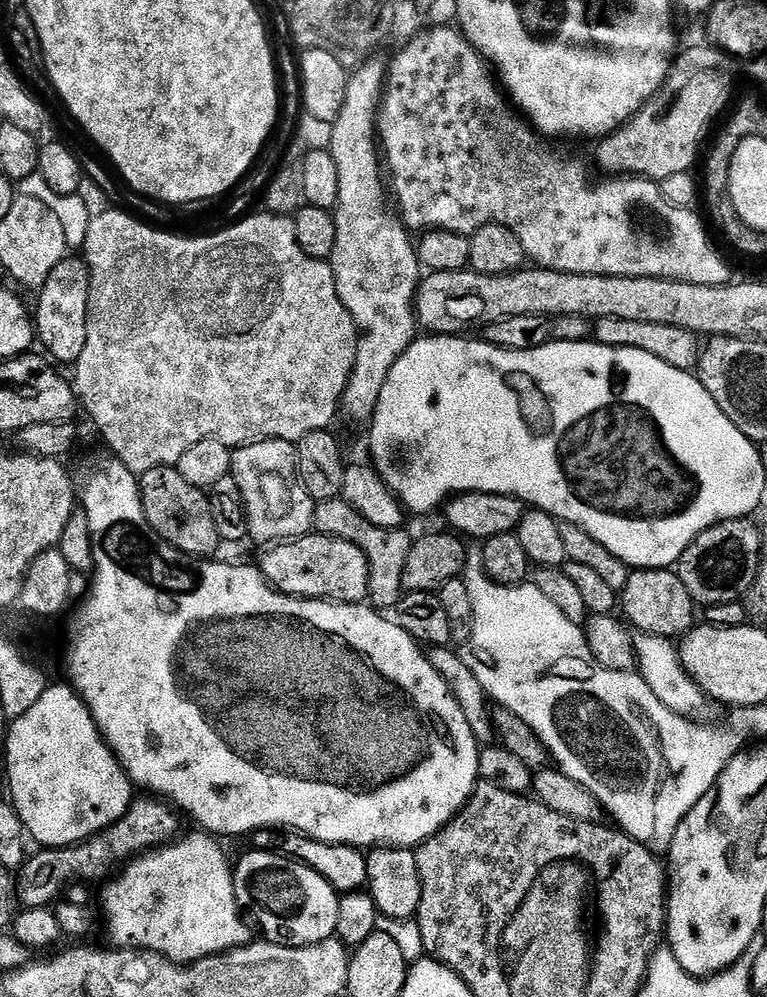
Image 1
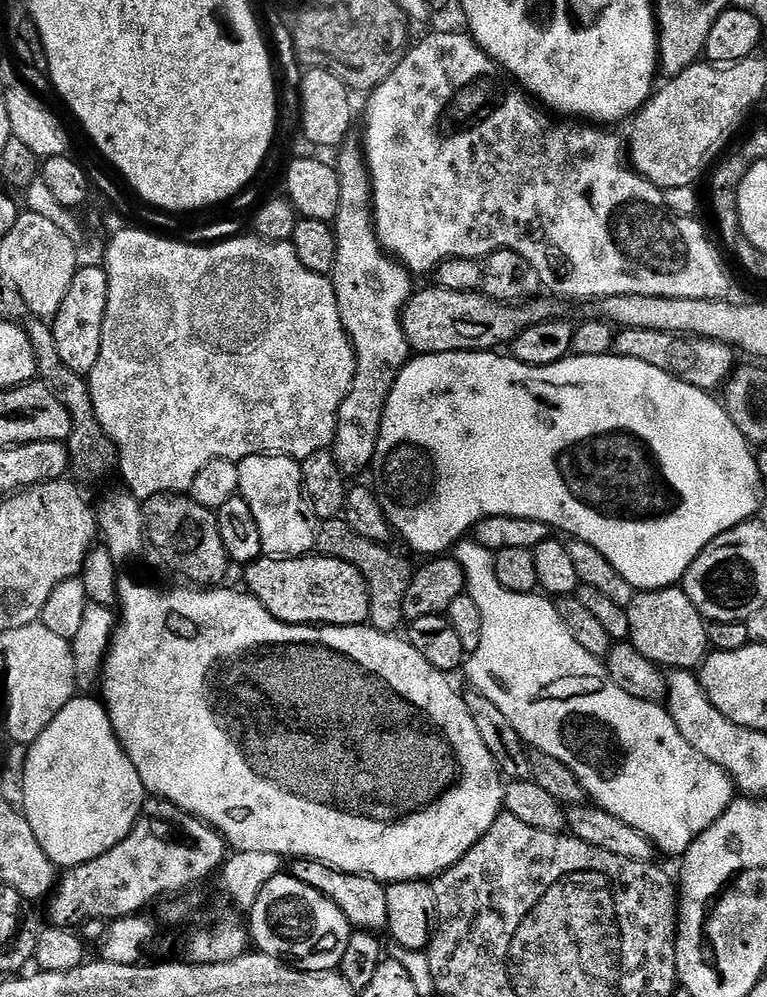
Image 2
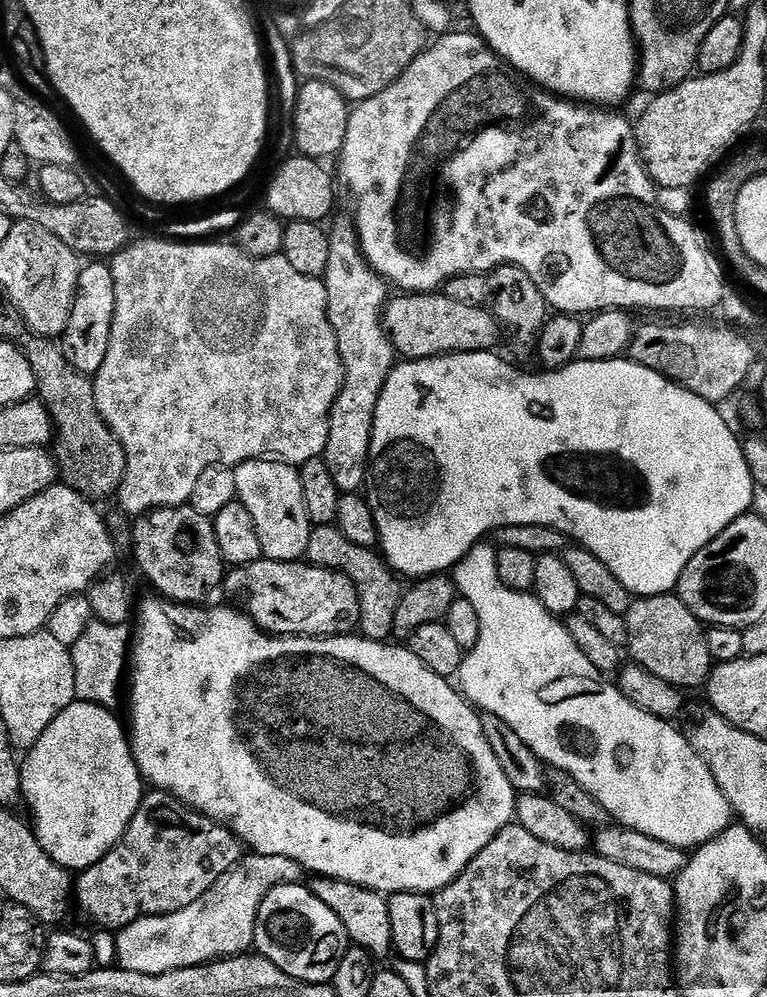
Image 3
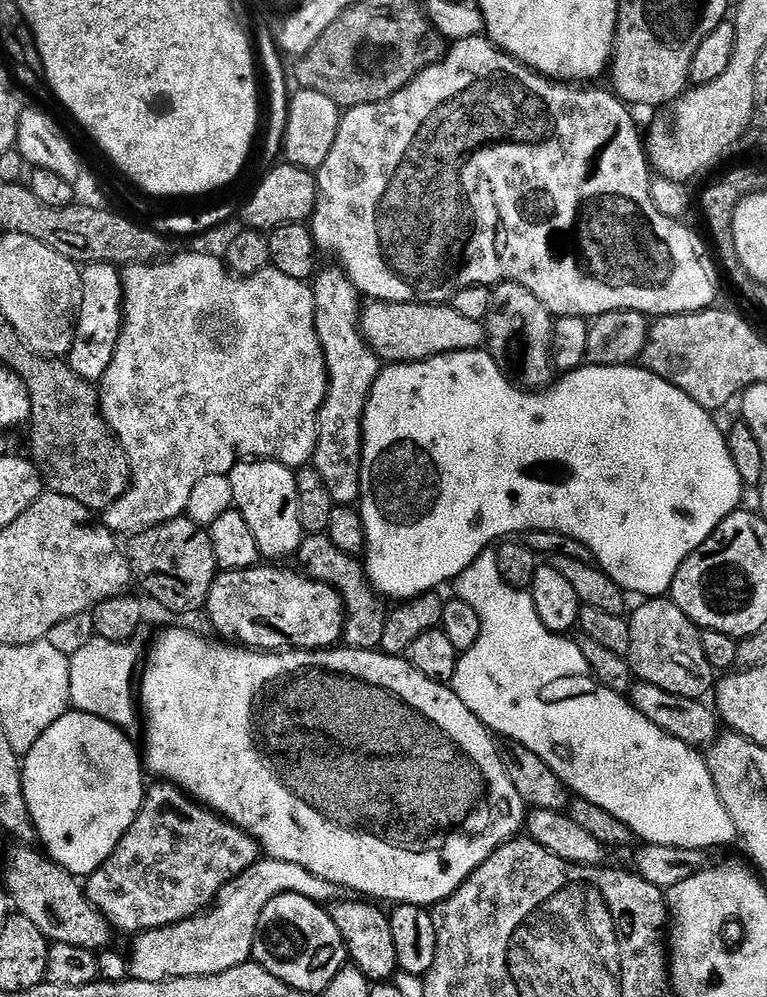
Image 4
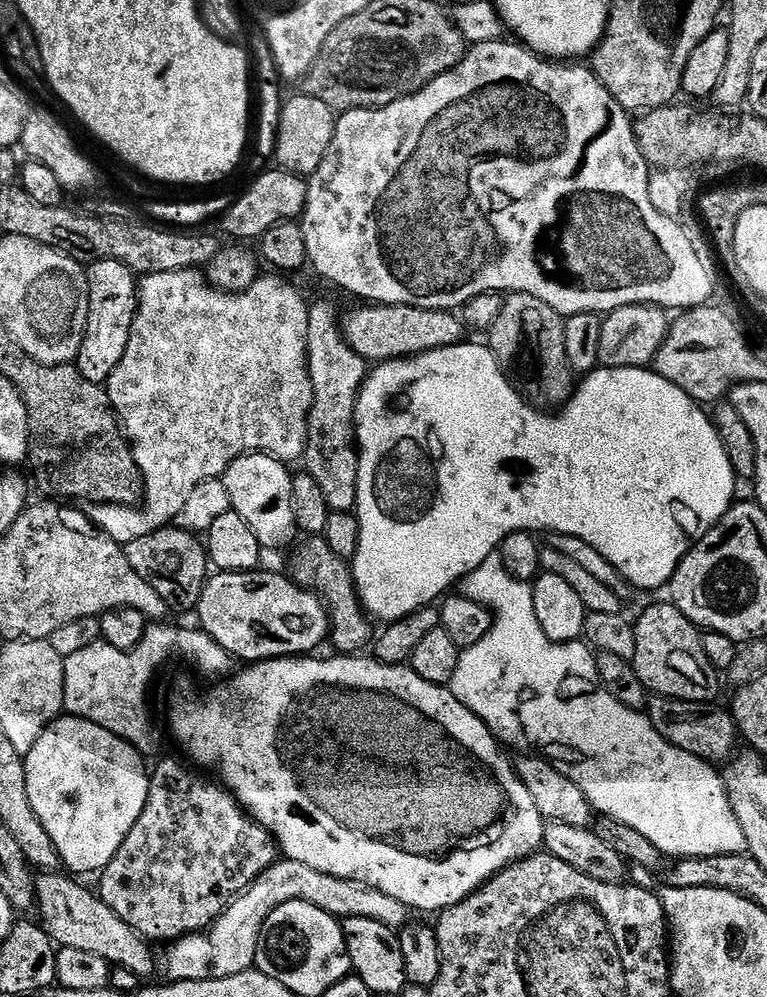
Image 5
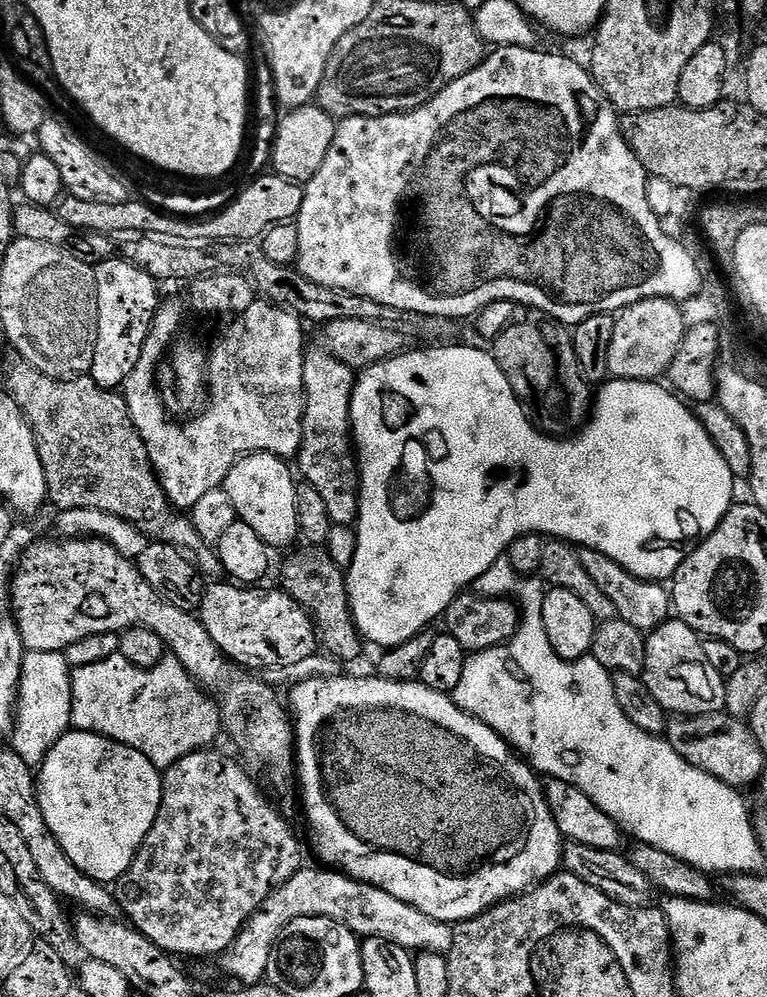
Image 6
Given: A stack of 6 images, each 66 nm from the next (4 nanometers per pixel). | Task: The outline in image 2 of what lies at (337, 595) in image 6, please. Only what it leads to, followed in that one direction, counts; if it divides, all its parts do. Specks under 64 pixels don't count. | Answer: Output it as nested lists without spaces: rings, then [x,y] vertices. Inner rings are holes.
[[[328,518],[319,525],[316,535],[319,551],[326,556],[333,556],[342,562],[350,562],[364,575],[368,584],[370,599],[370,624],[380,632],[395,633],[400,623],[405,623],[403,614],[403,599],[410,588],[414,568],[400,556],[395,556],[388,546],[376,543],[370,538],[364,538],[352,529],[344,518]]]

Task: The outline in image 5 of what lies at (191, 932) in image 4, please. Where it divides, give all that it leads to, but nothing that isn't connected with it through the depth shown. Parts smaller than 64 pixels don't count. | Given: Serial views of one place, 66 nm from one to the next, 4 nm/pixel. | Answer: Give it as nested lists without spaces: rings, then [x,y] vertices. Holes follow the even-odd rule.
[[[287,858],[277,861],[260,876],[249,889],[248,898],[260,904],[261,910],[265,913],[250,908],[236,912],[234,910],[231,914],[221,916],[213,924],[209,934],[184,936],[168,948],[171,949],[166,958],[166,966],[169,974],[167,977],[171,981],[221,980],[251,971],[257,965],[255,962],[259,954],[261,956],[266,942],[269,913],[287,901],[310,902],[311,905],[316,905],[342,920],[368,917],[395,928],[402,928],[410,916],[410,910],[404,903],[382,894],[381,891],[374,890],[364,883],[354,882],[352,879],[340,879],[322,874],[321,871],[314,870],[305,863]]]

